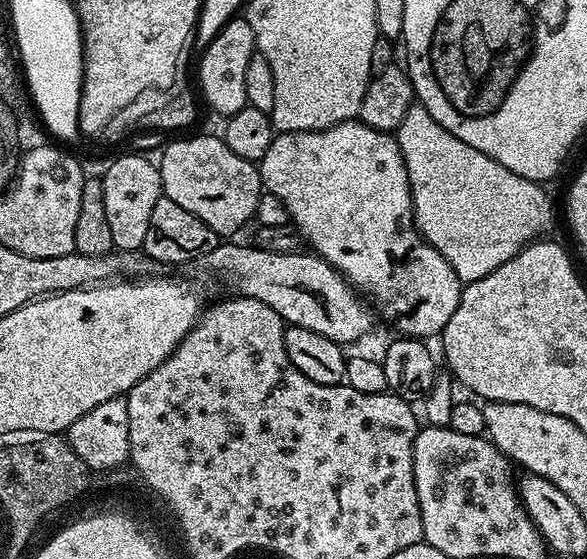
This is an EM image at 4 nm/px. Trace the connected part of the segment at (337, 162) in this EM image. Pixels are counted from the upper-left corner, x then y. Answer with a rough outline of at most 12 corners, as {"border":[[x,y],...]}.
{"border":[[276,133],[258,163],[303,240],[405,337],[462,283],[416,228],[392,133]]}

